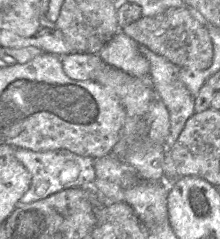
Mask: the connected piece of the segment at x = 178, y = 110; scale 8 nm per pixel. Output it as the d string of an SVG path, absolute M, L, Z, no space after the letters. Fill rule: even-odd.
M139 45L138 48L149 62L150 78L154 92L169 113L170 134L168 135L168 149L170 149L184 129L187 120L195 114L195 97L180 81L180 68L164 57L153 53L144 45Z

